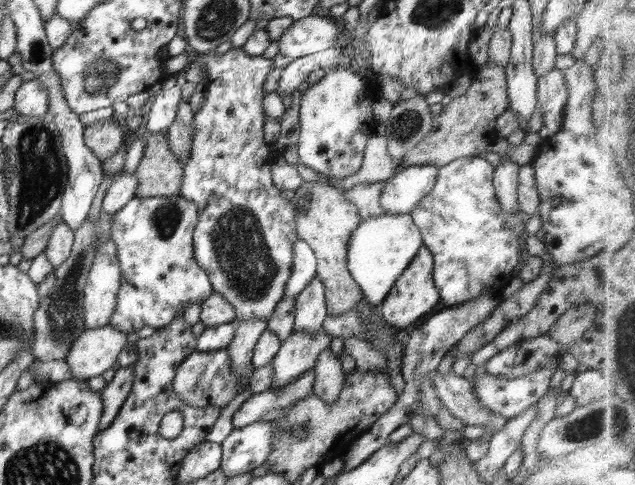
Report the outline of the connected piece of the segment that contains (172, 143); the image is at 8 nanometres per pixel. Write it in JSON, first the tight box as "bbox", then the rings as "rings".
{"bbox":[165,98,194,163],"rings":[[[183,98],[178,113],[165,132],[168,138],[170,151],[184,163],[189,158],[193,140],[194,111],[190,108],[188,99]]]}

